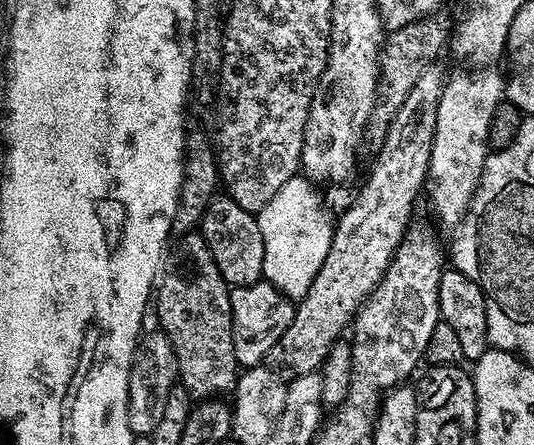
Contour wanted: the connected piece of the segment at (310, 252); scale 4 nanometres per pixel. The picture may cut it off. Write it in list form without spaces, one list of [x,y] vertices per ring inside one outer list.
[[[295,177],[268,201],[263,211],[257,212],[260,233],[264,233],[264,279],[281,292],[287,300],[306,298],[316,273],[324,265],[332,249],[335,224],[330,223],[317,195],[315,184],[305,177]]]

